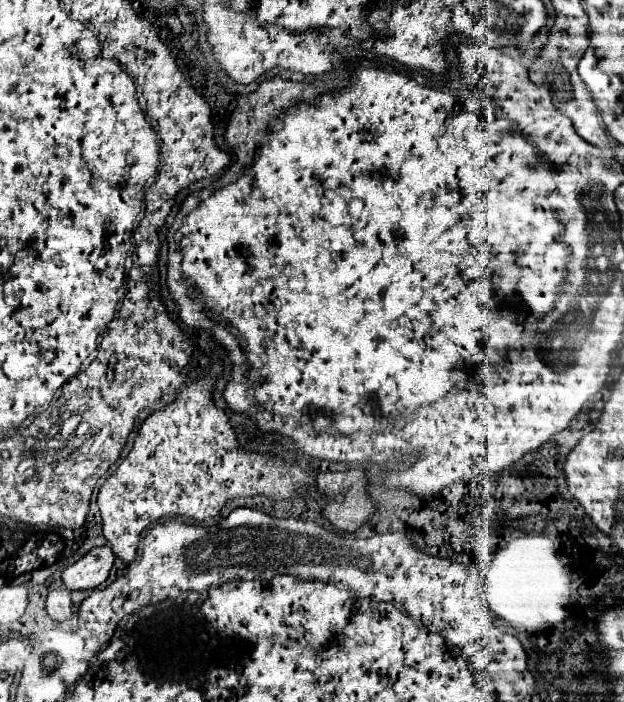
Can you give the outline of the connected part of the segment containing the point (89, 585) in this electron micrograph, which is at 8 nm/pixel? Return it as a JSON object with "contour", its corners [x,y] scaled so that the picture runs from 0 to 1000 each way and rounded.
{"contour":[[[173,776],[147,782],[141,791],[115,802],[99,813],[99,828],[106,839],[154,839],[173,825],[183,802],[183,788]]]}

